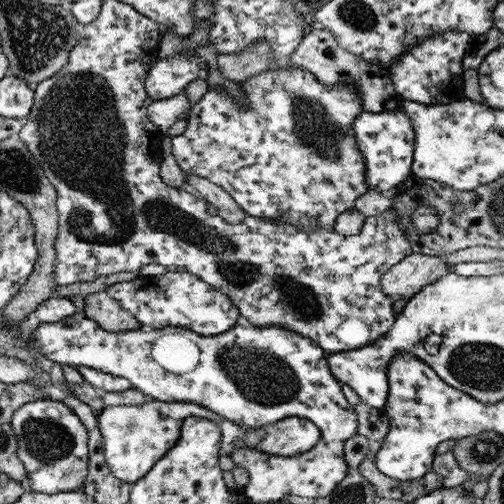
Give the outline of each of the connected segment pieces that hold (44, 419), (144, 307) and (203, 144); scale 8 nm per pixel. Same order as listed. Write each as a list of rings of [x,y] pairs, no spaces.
[[[50,398],[33,400],[15,410],[10,424],[18,438],[18,457],[27,469],[26,489],[56,494],[82,488],[90,465],[90,432],[71,407]]]
[[[166,271],[162,276],[139,276],[130,282],[112,284],[105,292],[135,315],[143,329],[184,327],[207,337],[226,333],[242,322],[241,311],[231,298],[215,290],[210,283],[203,282],[198,275],[191,274],[191,271]]]
[[[290,64],[290,67],[280,67],[279,69],[268,67],[265,71],[255,74],[252,78],[239,82],[239,86],[245,92],[245,97],[248,98],[248,104],[245,109],[241,108],[234,97],[224,88],[222,91],[218,89],[208,90],[200,98],[200,101],[189,110],[185,131],[171,140],[172,155],[176,159],[176,164],[186,174],[200,176],[200,178],[207,179],[209,182],[220,186],[249,217],[280,221],[280,224],[299,224],[300,227],[307,228],[307,230],[332,229],[339,217],[343,213],[347,213],[348,210],[354,209],[358,198],[362,197],[370,189],[367,184],[367,160],[364,159],[358,139],[355,137],[355,118],[364,111],[363,98],[357,86],[350,83],[334,85],[321,83],[311,71],[294,67],[293,64]]]

